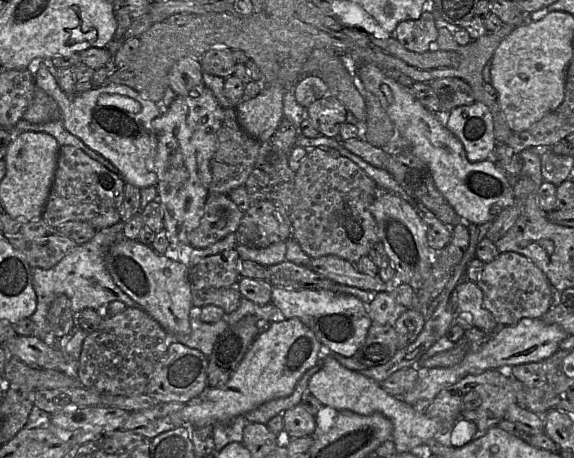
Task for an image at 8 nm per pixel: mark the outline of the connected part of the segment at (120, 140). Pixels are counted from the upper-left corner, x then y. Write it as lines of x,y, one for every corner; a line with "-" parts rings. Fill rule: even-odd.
50,59
44,60
44,64
41,64
34,74
34,81
37,88
45,91
58,104
60,120
65,129
116,166
126,183
139,189
156,187
158,176
154,158
157,135
153,121
165,111
165,107
145,99
128,86
114,83
73,96
68,95
62,91
56,78
48,71
47,67
52,64

